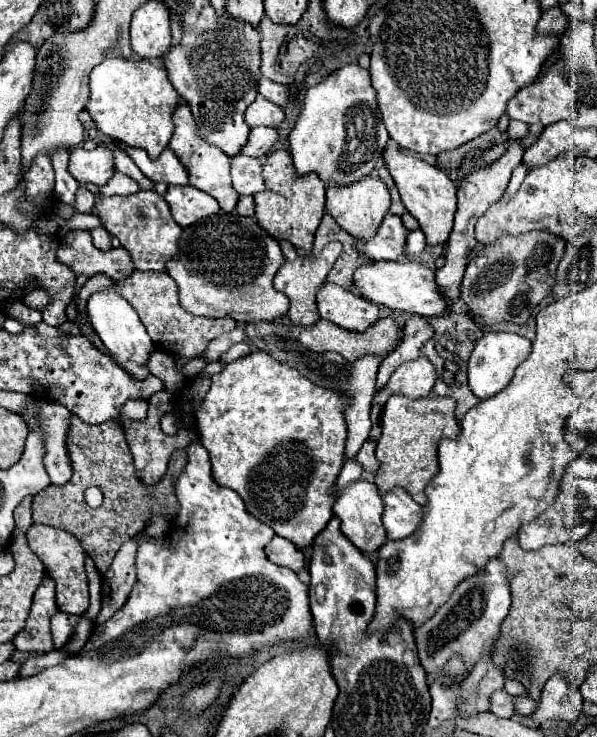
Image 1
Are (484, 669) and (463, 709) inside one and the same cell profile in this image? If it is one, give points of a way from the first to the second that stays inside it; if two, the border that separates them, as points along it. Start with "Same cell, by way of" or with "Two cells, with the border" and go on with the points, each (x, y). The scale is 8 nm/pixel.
Same cell, by way of (474, 682)

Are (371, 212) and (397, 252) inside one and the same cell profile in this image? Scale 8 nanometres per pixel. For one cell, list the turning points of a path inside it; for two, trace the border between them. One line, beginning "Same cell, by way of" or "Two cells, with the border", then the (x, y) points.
Two cells, with the border (356, 238), (369, 239), (371, 236), (374, 236), (379, 224), (382, 223), (384, 217), (389, 212)

